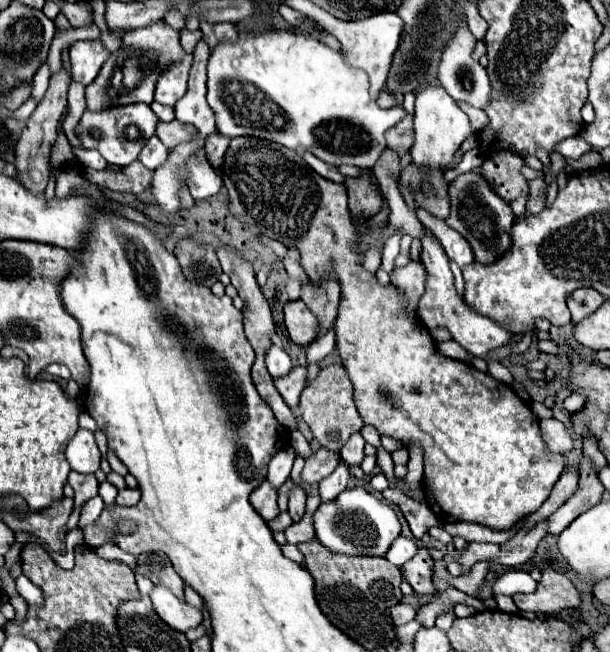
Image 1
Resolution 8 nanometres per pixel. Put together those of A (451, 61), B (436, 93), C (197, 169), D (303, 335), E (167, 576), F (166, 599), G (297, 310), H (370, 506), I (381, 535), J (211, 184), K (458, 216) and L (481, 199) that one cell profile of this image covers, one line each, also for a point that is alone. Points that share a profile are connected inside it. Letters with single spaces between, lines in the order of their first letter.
A
B
C J
D G
E
F
H I
K L

